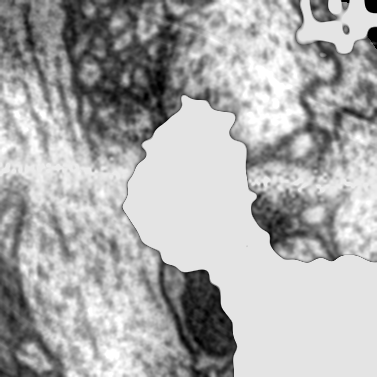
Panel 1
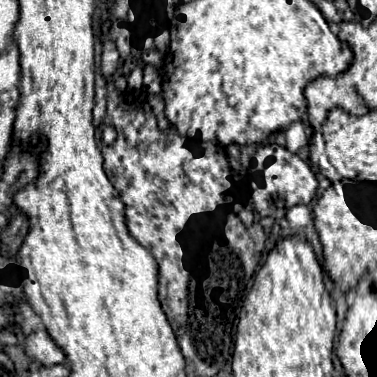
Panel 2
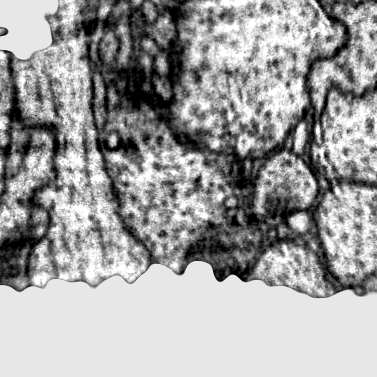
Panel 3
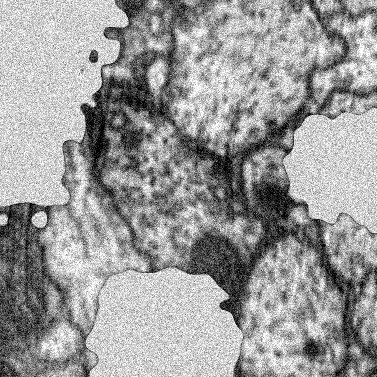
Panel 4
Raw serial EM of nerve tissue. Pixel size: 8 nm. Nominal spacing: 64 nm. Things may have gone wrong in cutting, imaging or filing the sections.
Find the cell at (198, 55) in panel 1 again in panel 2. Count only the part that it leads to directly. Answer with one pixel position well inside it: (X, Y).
(230, 60)

